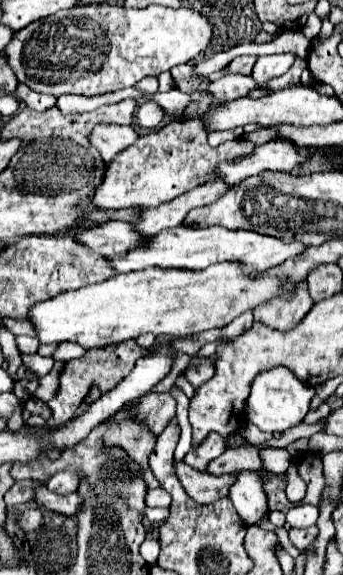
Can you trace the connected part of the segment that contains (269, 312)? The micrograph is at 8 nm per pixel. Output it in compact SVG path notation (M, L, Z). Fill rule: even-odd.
M302 281L296 285L296 293L288 297L288 301L272 301L272 305L260 305L260 309L254 309L254 319L268 327L288 331L304 319L312 305L314 301L308 293L308 283Z

